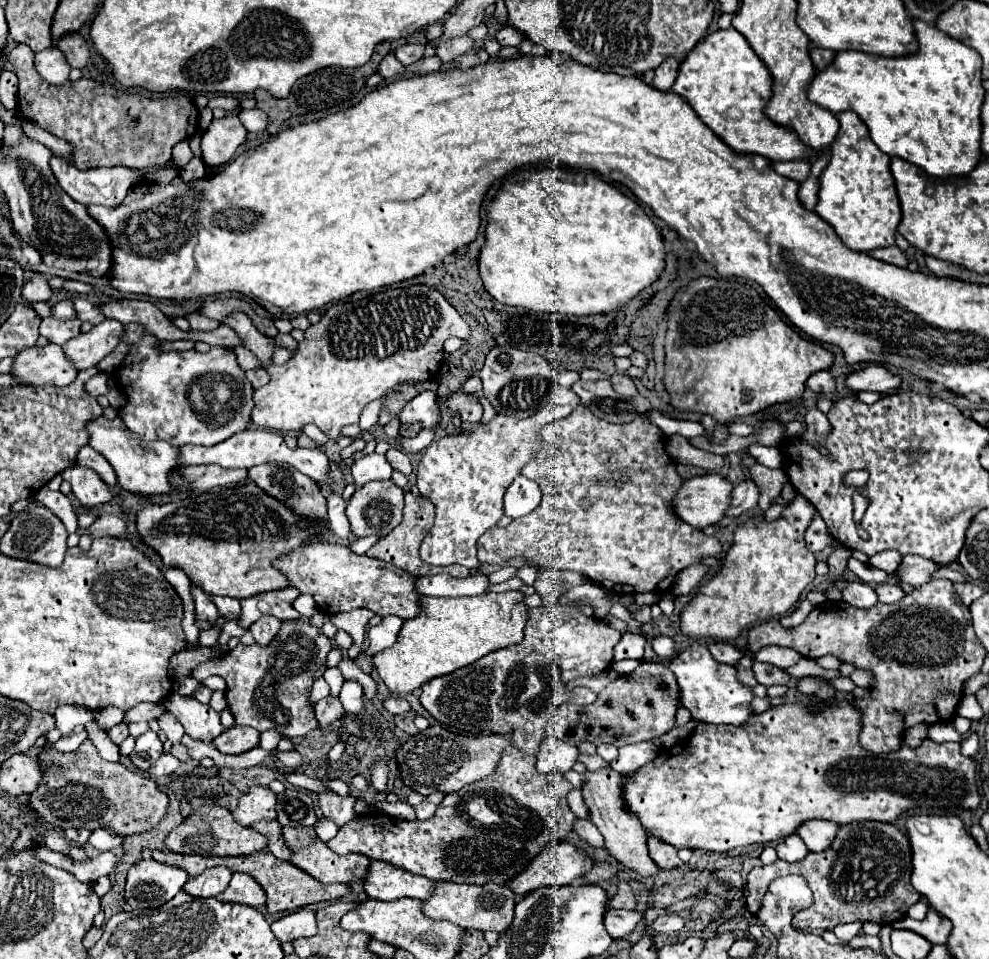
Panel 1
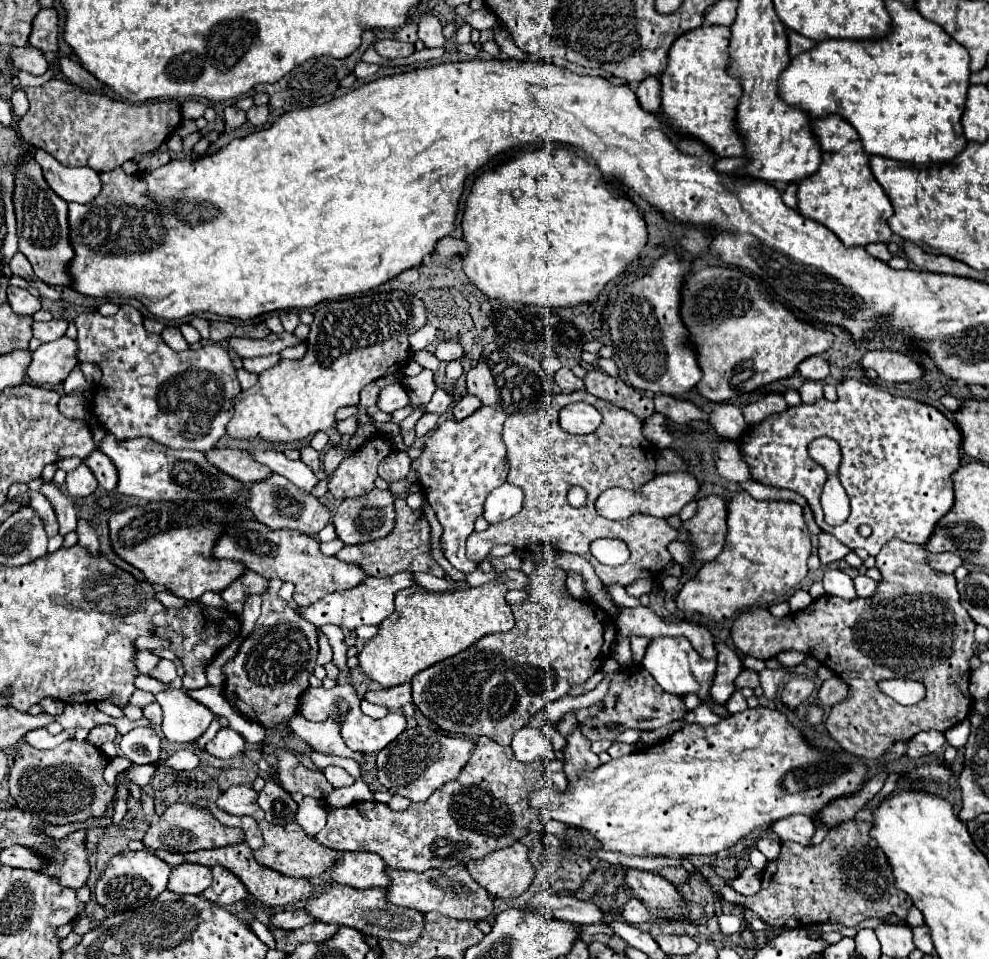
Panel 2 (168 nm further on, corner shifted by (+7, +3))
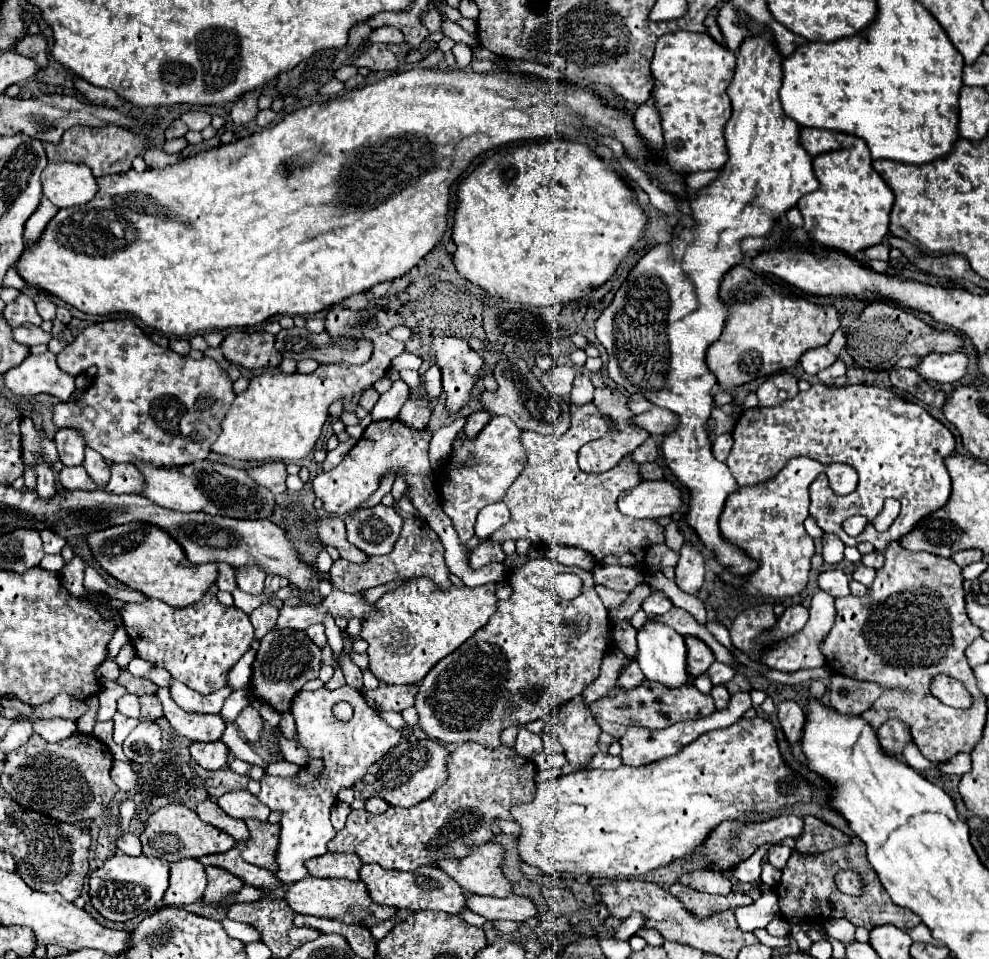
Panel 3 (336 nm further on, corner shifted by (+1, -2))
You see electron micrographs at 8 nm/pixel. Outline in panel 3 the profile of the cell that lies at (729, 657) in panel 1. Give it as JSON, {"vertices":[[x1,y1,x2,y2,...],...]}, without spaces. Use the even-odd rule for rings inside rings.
{"vertices":[[686,636,686,648,688,648,688,670,690,670,690,676,696,678,696,676,704,674,710,668,710,664,714,662,714,654,696,636]]}

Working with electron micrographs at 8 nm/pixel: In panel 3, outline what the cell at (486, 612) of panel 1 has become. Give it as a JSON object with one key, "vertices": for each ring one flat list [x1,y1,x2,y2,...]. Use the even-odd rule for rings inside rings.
{"vertices":[[414,578,402,588,384,594,376,608,378,614,370,616,362,624,362,638,368,642,370,670,384,684,420,684,422,676,460,648,478,628,484,628,490,616,498,612,496,584,484,584,478,588,434,590,432,580]]}

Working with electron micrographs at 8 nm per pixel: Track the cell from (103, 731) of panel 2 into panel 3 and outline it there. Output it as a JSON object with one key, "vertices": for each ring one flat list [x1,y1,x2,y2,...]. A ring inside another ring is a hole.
{"vertices":[[108,720,108,722,96,722,96,726,94,726,94,736,98,738,98,740,102,740,102,744,108,744,108,742,112,742,112,720]]}

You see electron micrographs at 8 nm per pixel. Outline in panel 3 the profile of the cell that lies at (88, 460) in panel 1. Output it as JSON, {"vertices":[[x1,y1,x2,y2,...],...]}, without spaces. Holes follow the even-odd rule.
{"vertices":[[112,464,106,492,112,494,136,494,142,490,144,478,134,464]]}

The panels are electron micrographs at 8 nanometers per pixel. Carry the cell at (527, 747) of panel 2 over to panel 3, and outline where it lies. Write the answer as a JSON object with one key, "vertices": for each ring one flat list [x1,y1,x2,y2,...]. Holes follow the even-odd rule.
{"vertices":[[526,728,520,730,520,734,516,736,516,744,514,744,514,750,522,756,522,758,532,758,534,754,540,754,544,752,544,744,542,744,542,736,538,734,532,734,528,732]]}

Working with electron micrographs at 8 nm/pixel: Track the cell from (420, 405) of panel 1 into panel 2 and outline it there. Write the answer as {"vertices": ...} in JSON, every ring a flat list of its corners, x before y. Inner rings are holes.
{"vertices":[[392,383,392,385,384,387,378,395,378,409,386,411,386,413,392,413,400,407,406,407,408,403,410,403,408,393,400,383]]}

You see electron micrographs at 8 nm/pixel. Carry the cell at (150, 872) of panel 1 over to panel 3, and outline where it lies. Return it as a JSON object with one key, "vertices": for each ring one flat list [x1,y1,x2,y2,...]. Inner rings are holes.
{"vertices":[[114,854,108,858,98,870,90,874,90,898,92,906,112,922,128,922,162,902,168,886,168,866,162,864,158,858,146,856,128,856,128,854]]}

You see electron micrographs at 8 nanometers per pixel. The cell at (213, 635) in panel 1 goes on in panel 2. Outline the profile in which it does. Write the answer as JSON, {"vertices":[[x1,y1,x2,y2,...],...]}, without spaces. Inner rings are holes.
{"vertices":[[150,635,150,637,140,637,134,641,136,649,142,651,142,649,156,649,156,647,164,647,168,649,170,647,170,641,168,639,162,639,162,637,156,637,156,635]]}

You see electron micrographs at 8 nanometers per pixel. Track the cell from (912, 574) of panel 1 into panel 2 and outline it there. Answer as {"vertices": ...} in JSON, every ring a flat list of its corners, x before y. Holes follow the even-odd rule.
{"vertices":[[928,553,928,563,932,563,932,567,936,567,936,571,954,573,956,567,962,565,962,557,954,555,954,553]]}

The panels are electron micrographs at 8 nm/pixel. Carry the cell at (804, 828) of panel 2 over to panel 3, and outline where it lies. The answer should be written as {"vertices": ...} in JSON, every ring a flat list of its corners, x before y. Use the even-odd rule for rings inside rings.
{"vertices":[[782,814,774,820,768,820,768,822,758,822,758,824,740,824,738,820,728,820,728,822,722,822,720,828,716,828,706,844,696,850,692,856,698,856,698,854,704,854,710,862,712,862,712,868,714,870,728,870,732,866,736,866,738,862,746,860,750,854,754,854,762,844,766,842,780,842,782,838,798,838,802,834,802,828,804,828,804,820,794,816,794,814]]}

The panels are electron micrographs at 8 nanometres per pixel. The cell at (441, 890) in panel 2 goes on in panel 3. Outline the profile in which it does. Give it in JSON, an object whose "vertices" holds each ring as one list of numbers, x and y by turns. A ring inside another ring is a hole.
{"vertices":[[364,864,360,870,360,880,368,884,368,892,374,902,406,908,412,912,418,910,438,910,460,916,466,910,466,896,460,884,454,878,446,876,438,866,422,866,414,872,398,872,398,870,384,870,378,864]]}

